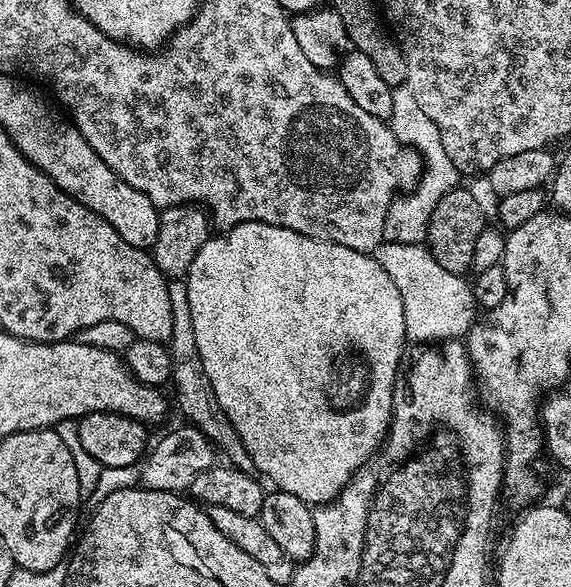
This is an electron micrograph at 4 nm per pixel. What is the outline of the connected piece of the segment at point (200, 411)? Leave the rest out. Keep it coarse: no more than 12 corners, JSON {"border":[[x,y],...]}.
{"border":[[168,282],[172,383],[187,422],[256,475],[194,343],[188,285]]}

